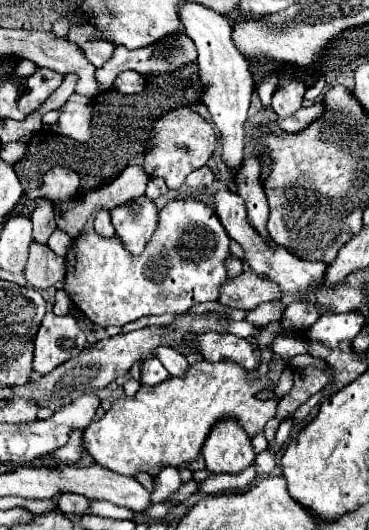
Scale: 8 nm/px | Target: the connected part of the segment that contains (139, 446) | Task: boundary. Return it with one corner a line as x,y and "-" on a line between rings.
271,352
269,372
255,376
255,370
247,370
231,360
209,362
201,360
187,368
185,376
169,376
163,384
141,386
135,396
117,398
103,418
91,422
83,434
85,450
103,468
115,470
125,476
147,472
157,476
159,468
181,466
195,460
207,440
209,432
223,418
241,422
249,438
263,432
269,418
275,416
277,402
261,400
257,394
277,388
287,360
277,358

